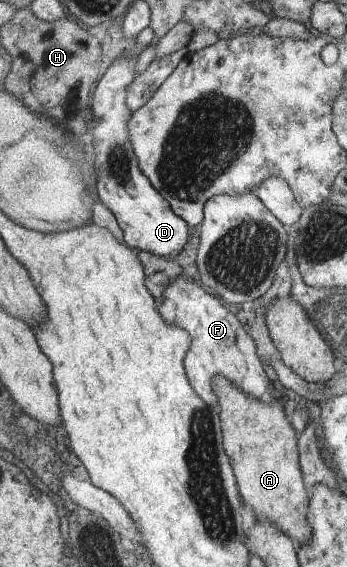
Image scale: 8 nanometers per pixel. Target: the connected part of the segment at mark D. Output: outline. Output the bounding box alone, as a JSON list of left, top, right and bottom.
[92,54,192,258]

